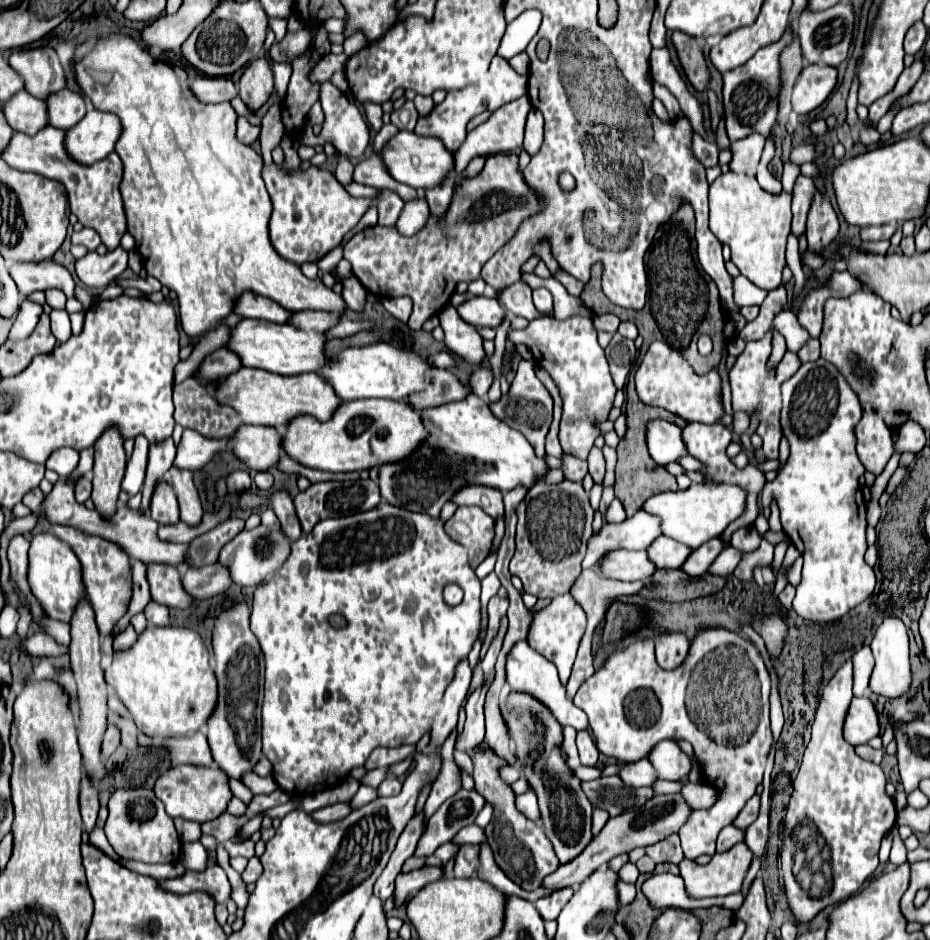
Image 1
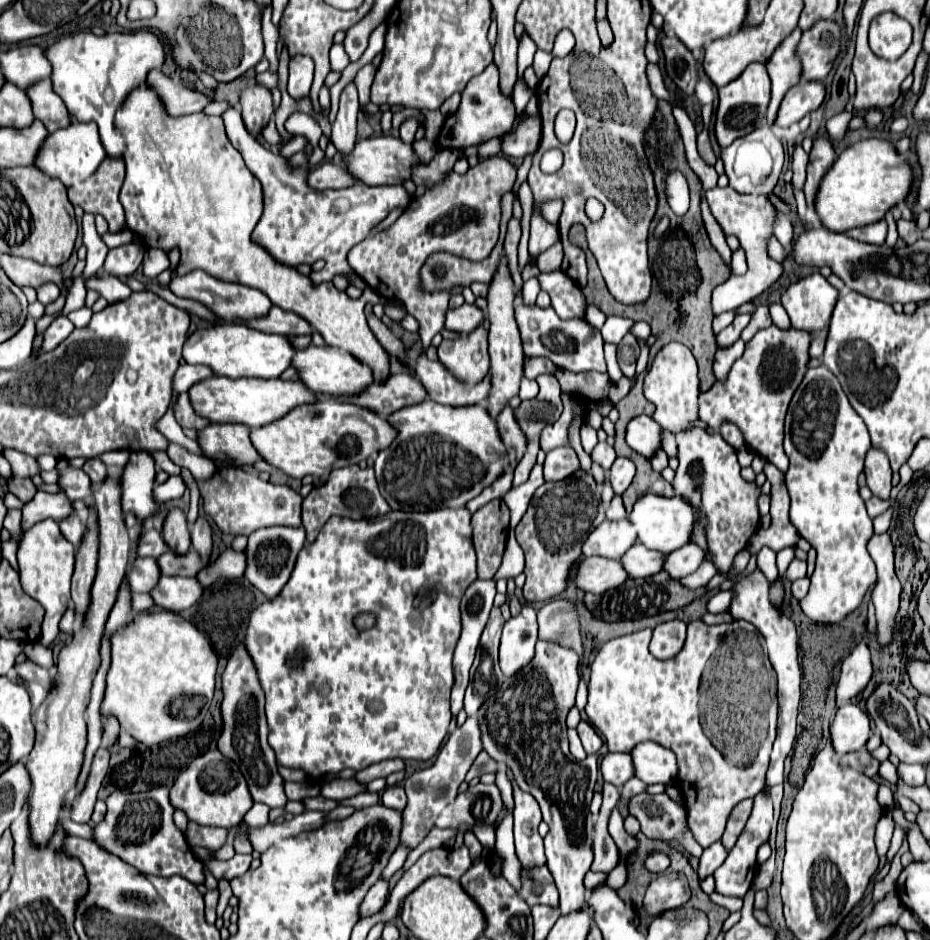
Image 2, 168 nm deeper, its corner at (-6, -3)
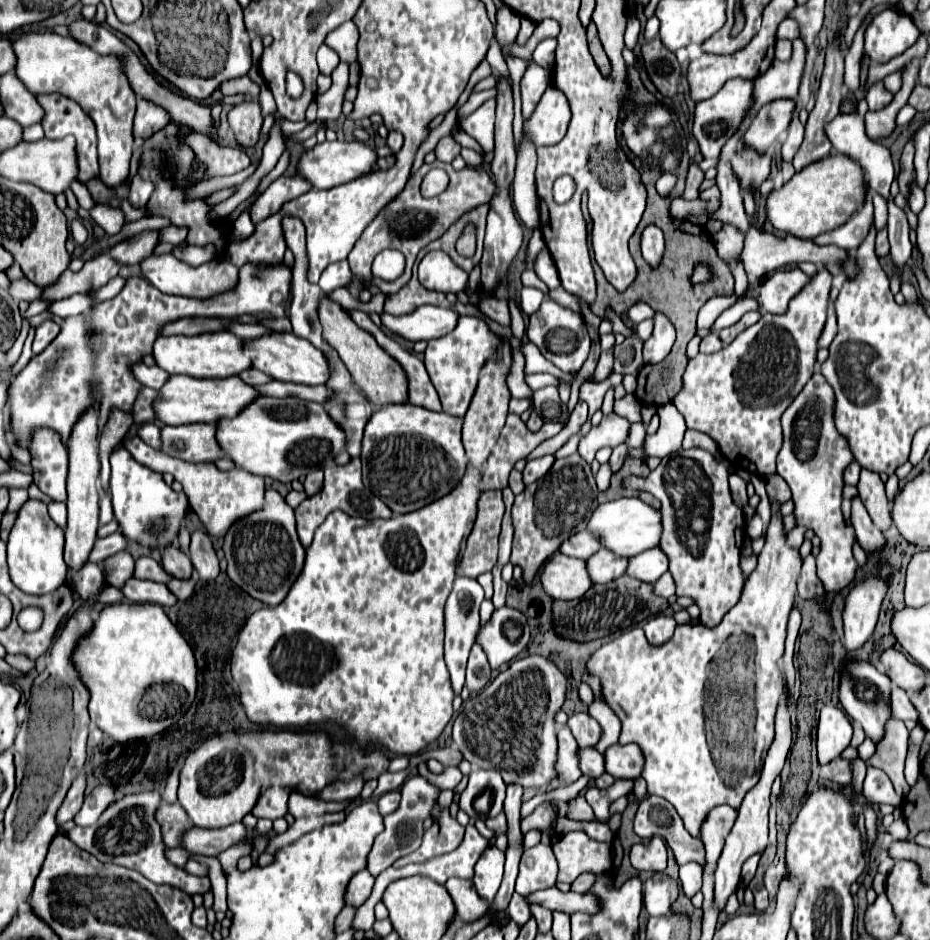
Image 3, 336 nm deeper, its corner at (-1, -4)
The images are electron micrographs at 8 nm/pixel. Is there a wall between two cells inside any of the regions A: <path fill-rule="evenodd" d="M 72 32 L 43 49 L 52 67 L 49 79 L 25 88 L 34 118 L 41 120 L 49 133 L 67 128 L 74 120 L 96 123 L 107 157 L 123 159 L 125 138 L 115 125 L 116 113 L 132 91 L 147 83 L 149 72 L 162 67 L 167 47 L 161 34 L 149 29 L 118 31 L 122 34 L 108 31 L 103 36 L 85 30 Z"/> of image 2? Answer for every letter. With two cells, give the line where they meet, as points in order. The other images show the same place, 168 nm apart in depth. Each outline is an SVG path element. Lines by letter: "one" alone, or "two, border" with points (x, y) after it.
A: two, border (49, 79), (51, 88), (75, 119)

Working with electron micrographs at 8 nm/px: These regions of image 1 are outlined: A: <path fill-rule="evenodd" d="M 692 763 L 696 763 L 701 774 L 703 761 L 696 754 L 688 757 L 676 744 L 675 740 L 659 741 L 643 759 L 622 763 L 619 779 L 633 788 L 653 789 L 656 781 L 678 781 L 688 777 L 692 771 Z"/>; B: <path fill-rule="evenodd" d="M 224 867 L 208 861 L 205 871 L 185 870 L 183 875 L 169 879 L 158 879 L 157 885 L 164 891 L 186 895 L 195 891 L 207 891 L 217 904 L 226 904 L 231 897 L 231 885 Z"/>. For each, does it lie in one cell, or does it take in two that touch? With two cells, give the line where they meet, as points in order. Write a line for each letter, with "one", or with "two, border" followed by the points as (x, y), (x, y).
A: two, border (646, 756), (653, 768), (661, 779)
B: one

